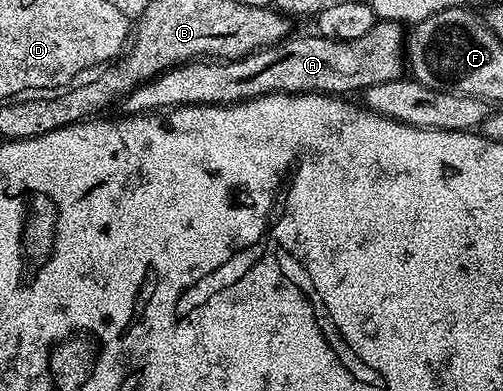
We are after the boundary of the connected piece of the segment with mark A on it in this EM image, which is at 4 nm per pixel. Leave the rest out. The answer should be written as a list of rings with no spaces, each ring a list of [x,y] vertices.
[[[377,21],[369,33],[356,37],[354,41],[337,41],[318,33],[299,35],[282,39],[272,47],[262,47],[252,55],[230,61],[192,61],[181,63],[177,67],[170,67],[162,71],[155,78],[132,91],[122,100],[123,111],[128,115],[146,115],[159,113],[164,109],[188,107],[198,103],[245,103],[249,99],[256,99],[262,95],[301,95],[314,93],[316,95],[346,96],[346,91],[362,93],[367,88],[377,85],[381,81],[393,81],[400,78],[405,71],[405,31],[398,23]]]

